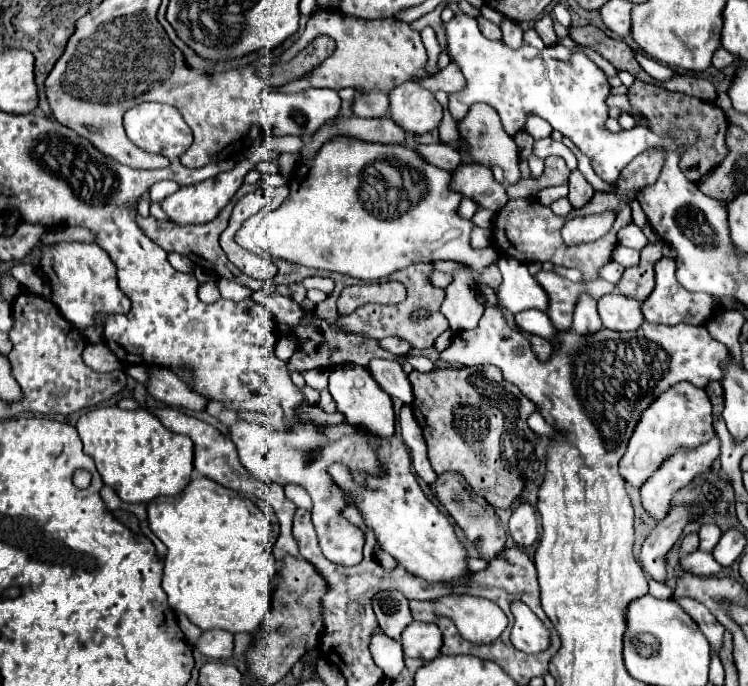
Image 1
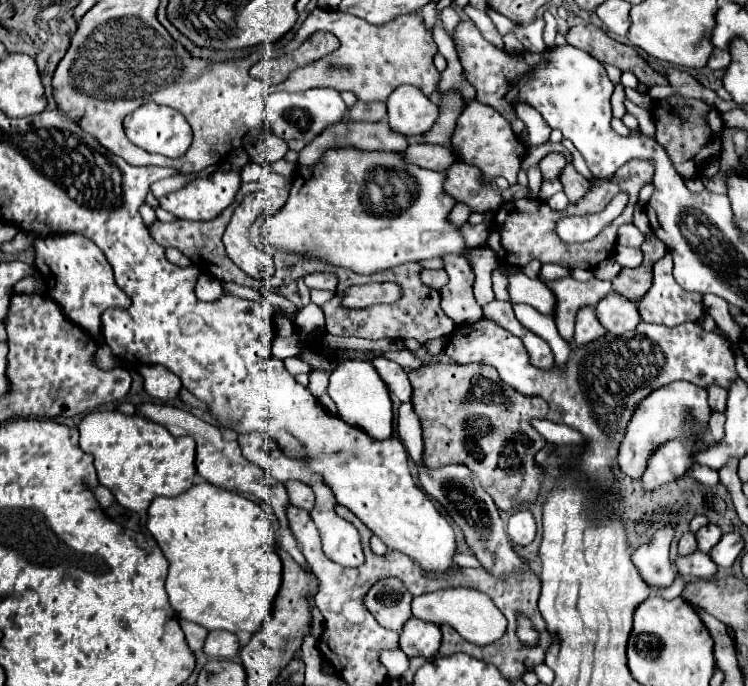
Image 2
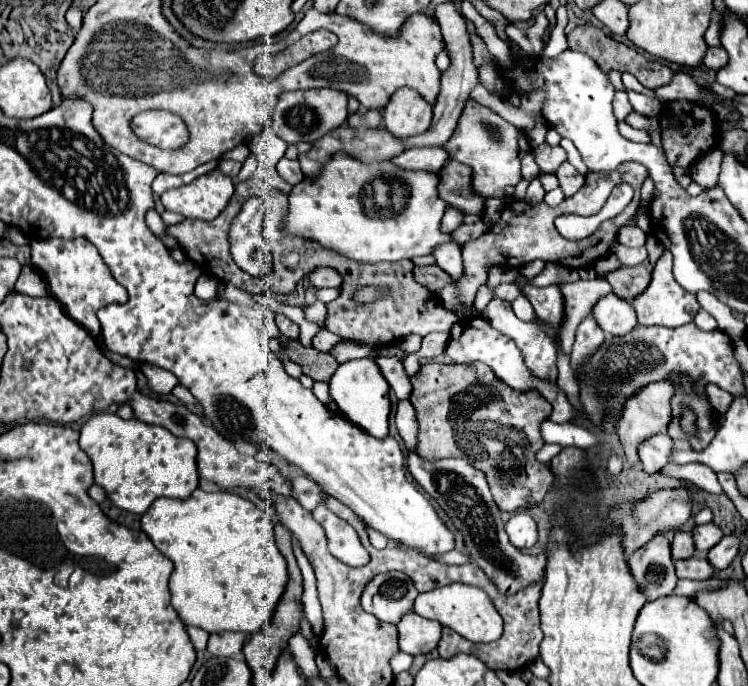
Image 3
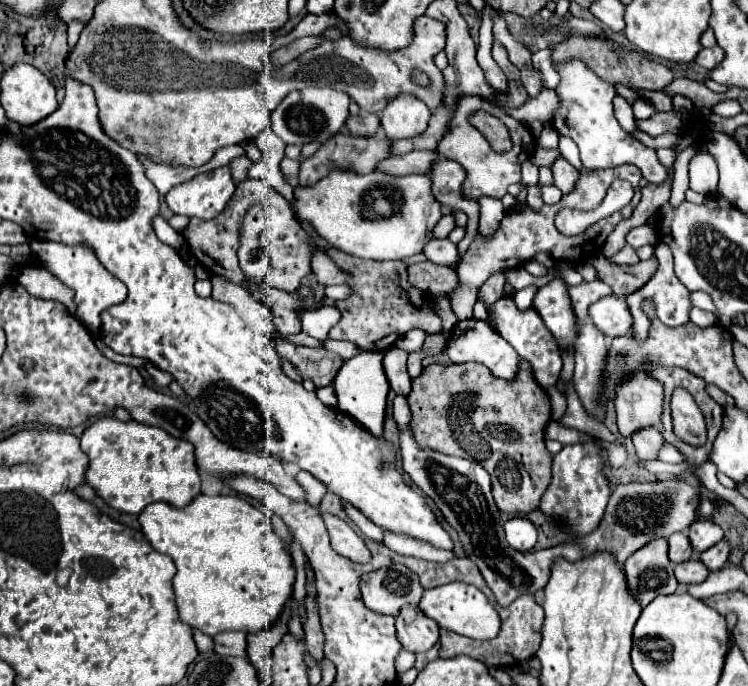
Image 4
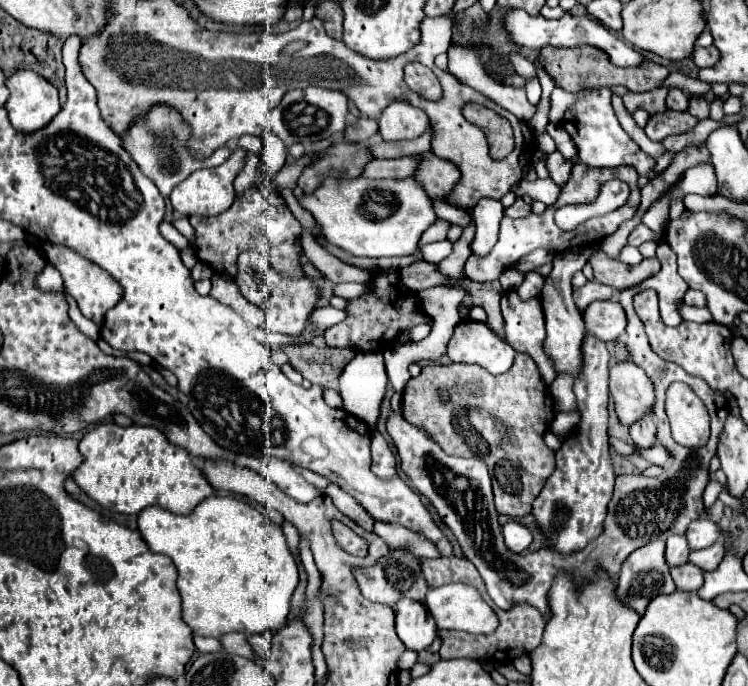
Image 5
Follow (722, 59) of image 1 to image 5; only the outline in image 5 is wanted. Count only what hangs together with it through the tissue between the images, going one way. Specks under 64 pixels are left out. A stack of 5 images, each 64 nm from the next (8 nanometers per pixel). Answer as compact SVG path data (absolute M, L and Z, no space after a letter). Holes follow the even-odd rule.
M714 46L708 48L694 48L692 52L692 60L698 68L706 68L706 66L714 66L720 58L720 52Z

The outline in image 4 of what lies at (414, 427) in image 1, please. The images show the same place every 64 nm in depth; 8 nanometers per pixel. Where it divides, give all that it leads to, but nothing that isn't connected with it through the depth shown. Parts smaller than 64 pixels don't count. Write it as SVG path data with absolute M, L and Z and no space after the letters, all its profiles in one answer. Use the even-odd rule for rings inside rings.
M396 396L394 398L394 420L400 426L408 426L408 422L410 422L410 410L406 406L406 398L404 396Z

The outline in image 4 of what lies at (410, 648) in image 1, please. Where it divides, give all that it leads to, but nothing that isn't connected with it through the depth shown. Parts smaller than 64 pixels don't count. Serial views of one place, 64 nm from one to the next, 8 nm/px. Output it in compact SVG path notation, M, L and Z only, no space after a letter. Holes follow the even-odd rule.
M402 608L396 616L396 632L400 644L410 652L426 652L438 640L438 624L420 610Z

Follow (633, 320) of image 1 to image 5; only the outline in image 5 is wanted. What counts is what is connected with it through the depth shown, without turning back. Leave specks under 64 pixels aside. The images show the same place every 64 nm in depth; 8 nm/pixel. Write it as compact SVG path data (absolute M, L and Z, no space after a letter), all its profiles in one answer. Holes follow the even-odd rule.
M602 300L592 302L584 312L586 330L602 342L616 340L624 334L626 328L626 314L616 300Z

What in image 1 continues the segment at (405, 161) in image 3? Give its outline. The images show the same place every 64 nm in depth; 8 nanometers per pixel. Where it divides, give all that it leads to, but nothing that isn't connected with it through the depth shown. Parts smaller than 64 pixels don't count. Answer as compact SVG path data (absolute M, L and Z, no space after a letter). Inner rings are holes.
M444 142L418 144L414 150L418 152L418 156L420 156L424 162L428 162L428 164L432 164L432 166L436 166L436 168L448 170L448 172L452 172L452 170L460 164L460 158L462 158L458 150L454 150L452 146L448 146L448 144L444 144Z

